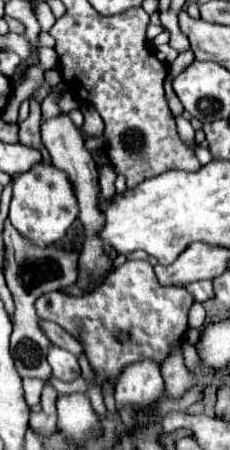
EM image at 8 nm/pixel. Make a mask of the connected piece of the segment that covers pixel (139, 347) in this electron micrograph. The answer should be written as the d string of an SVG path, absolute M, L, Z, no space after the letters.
M127 260L123 266L119 266L115 272L107 276L101 288L97 288L91 294L85 294L85 298L71 298L67 294L53 290L37 298L35 310L41 320L57 322L71 336L81 340L81 344L85 346L89 364L97 374L97 382L101 384L103 378L117 380L117 372L121 372L125 364L131 364L143 358L153 358L155 362L161 362L167 356L169 346L173 342L179 342L181 334L187 330L187 314L193 302L195 302L193 294L185 288L161 288L155 280L153 266L147 260Z

